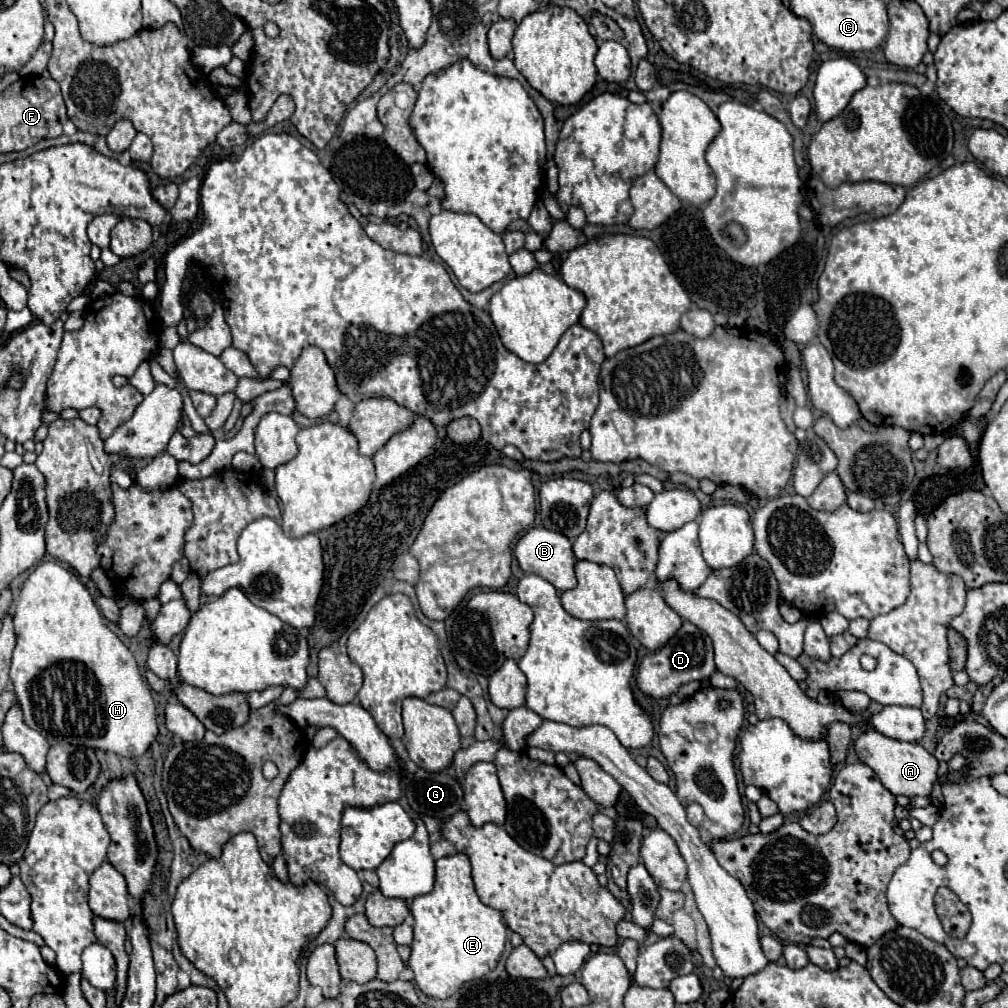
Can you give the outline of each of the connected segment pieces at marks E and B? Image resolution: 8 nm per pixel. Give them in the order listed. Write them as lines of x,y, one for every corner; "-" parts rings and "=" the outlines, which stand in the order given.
458,853
452,857
442,857
436,861
436,883
434,889
426,895
420,895
412,901
410,913
414,917
414,941
410,945
408,967
414,973
414,981
418,989
432,999
448,999
452,997
464,983
476,981
490,973
498,959
502,957
506,945
506,925
500,911
484,905
476,895
474,881
470,875
470,861
466,855
=
532,527
520,537
514,553
516,553
516,559
524,573
536,573
536,575
548,579
558,591
568,591
568,589
576,587
578,581
574,575
574,565
578,559
572,551
572,543
566,535
560,535
560,533
544,529
544,527

